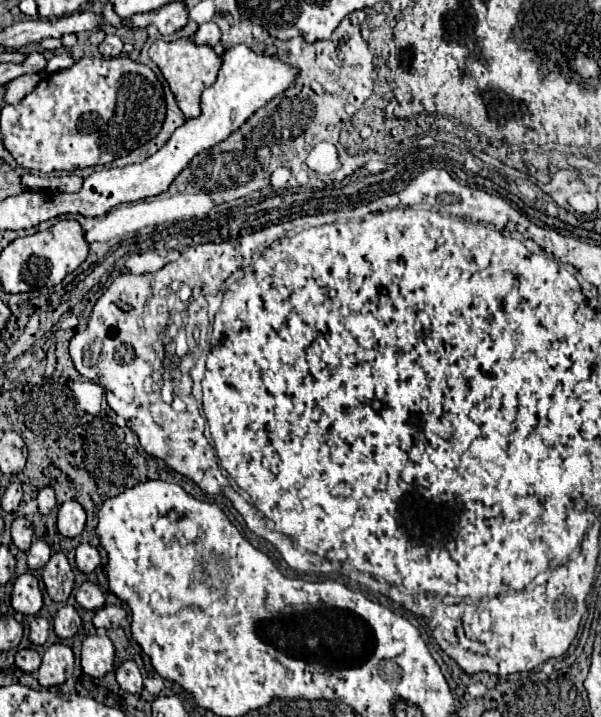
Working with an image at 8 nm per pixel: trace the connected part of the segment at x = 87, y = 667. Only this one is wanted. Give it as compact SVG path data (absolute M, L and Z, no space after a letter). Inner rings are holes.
M106 634L88 636L82 642L82 670L92 678L102 678L114 668L114 646Z

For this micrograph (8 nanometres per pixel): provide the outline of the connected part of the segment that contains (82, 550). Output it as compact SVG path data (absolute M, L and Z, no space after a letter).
M80 544L76 548L76 566L80 572L84 574L90 574L96 570L96 566L100 564L100 554L94 546L90 544Z

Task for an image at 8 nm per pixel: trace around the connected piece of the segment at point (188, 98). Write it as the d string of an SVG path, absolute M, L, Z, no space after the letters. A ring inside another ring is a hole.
M184 38L174 40L174 42L156 40L150 46L148 54L150 54L152 62L160 68L162 76L166 78L184 118L190 120L190 118L200 116L200 96L208 86L212 86L216 82L216 76L218 76L220 64L222 64L220 54L210 46L196 46L196 44L192 44L192 40L184 40Z

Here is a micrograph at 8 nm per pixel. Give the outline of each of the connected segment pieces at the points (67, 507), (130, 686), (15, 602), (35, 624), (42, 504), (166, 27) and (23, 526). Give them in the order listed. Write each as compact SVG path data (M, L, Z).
M76 500L64 502L58 510L58 518L56 518L56 528L62 536L66 538L74 538L80 536L82 530L86 526L86 514L82 510L82 506Z
M126 660L124 664L120 664L120 668L116 670L116 680L130 694L138 694L142 690L142 674L134 660Z
M28 572L16 578L12 590L12 608L26 616L36 616L42 608L42 592L38 580Z
M36 616L30 622L30 642L32 644L44 644L48 640L48 634L50 634L50 624L46 622L46 618Z
M42 488L42 490L38 492L36 502L38 502L38 510L40 510L40 514L42 514L42 516L50 514L50 512L58 506L58 504L56 504L56 496L54 496L54 490L52 490L52 488Z
M170 2L164 8L148 14L136 14L130 20L124 22L124 26L130 28L146 28L146 26L156 26L160 34L172 34L180 28L184 28L188 22L188 10L182 2Z
M22 516L16 518L12 522L12 542L14 542L14 546L18 550L26 552L30 548L30 544L32 544L32 538L34 538L34 530L32 530L30 520L26 520Z

